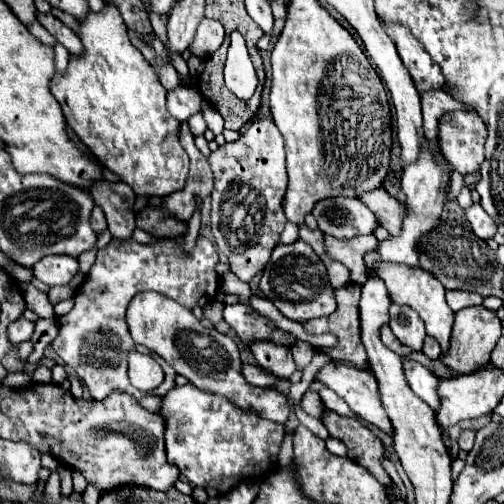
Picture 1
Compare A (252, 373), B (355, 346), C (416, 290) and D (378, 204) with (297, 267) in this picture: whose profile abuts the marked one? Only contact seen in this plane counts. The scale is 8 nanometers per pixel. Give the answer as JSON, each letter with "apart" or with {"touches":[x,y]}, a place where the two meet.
{"A":"apart","B":{"touches":[326,314]},"C":"apart","D":"apart"}

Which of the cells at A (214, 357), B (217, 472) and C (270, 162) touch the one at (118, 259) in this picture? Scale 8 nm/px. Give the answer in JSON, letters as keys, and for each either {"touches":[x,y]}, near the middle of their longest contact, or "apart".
{"A":{"touches":[131,300]},"B":{"touches":[169,390]},"C":{"touches":[217,248]}}

